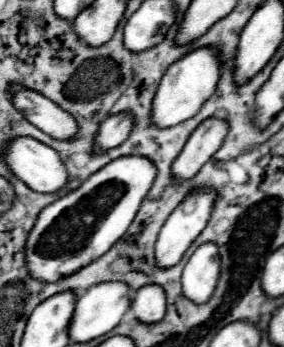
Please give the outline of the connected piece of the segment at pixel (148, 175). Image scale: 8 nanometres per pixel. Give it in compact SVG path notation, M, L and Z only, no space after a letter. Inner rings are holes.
M123 156L91 174L77 190L71 190L45 206L25 242L25 264L29 276L37 278L37 282L49 284L75 274L101 258L119 238L125 236L155 176L157 168L151 160L143 156Z

